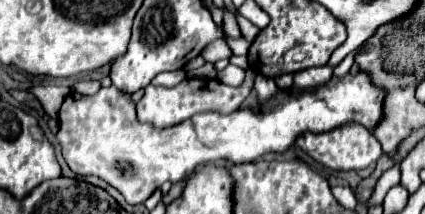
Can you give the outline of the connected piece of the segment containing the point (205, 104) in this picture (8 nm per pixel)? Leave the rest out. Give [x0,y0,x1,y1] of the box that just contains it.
[136,70,254,128]

